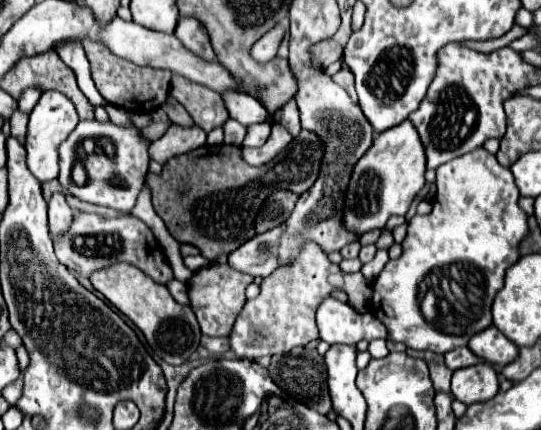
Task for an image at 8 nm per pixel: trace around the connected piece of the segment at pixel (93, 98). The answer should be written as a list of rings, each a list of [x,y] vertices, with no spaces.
[[[69,43],[69,45],[63,45],[55,51],[63,59],[63,63],[69,65],[75,71],[79,89],[85,93],[85,97],[93,105],[105,105],[105,99],[95,91],[95,85],[93,85],[93,79],[91,79],[91,67],[89,67],[89,61],[87,61],[87,55],[85,55],[81,43]]]

